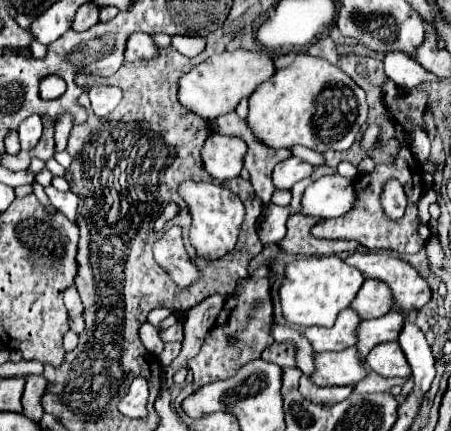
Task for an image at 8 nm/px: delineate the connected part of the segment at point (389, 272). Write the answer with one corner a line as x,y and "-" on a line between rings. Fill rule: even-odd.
351,254
345,262
357,270
365,278
377,278
385,282
391,290
395,308
399,310
417,310
423,308
431,300
429,284
417,274
413,266
391,256
391,254

